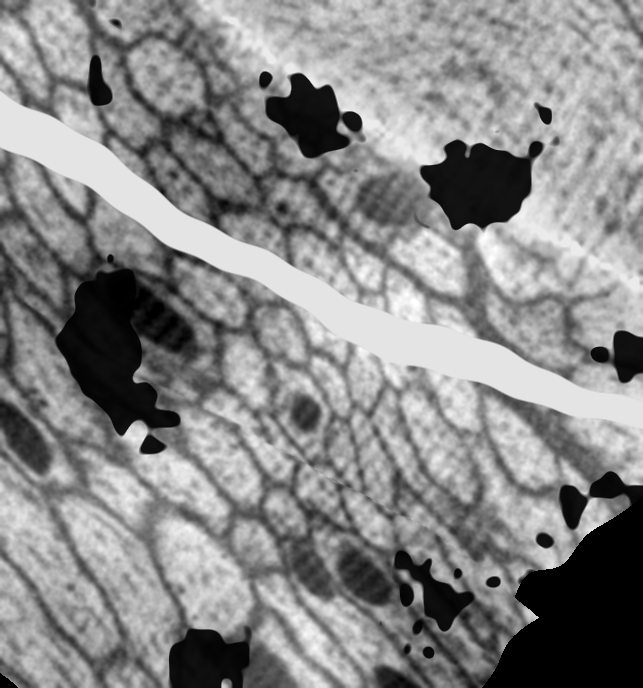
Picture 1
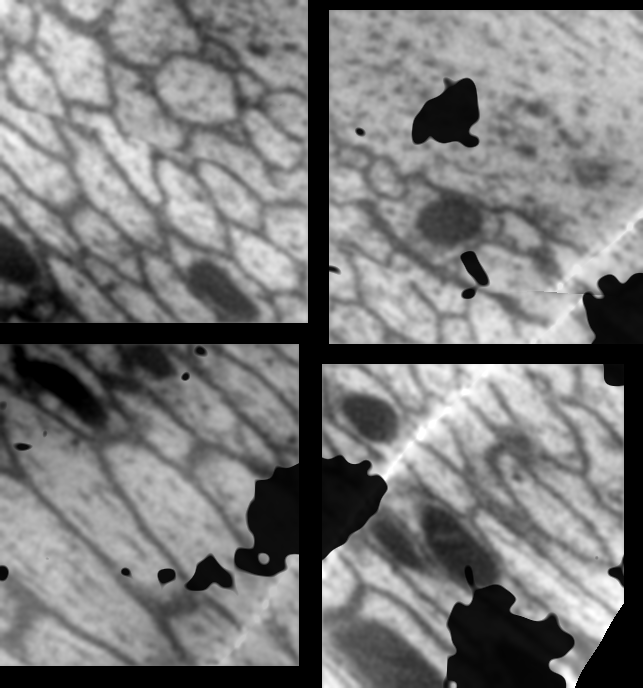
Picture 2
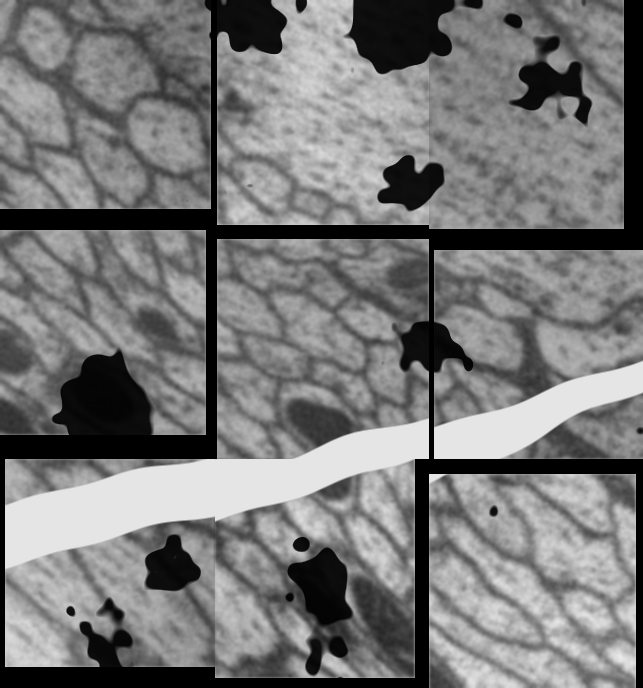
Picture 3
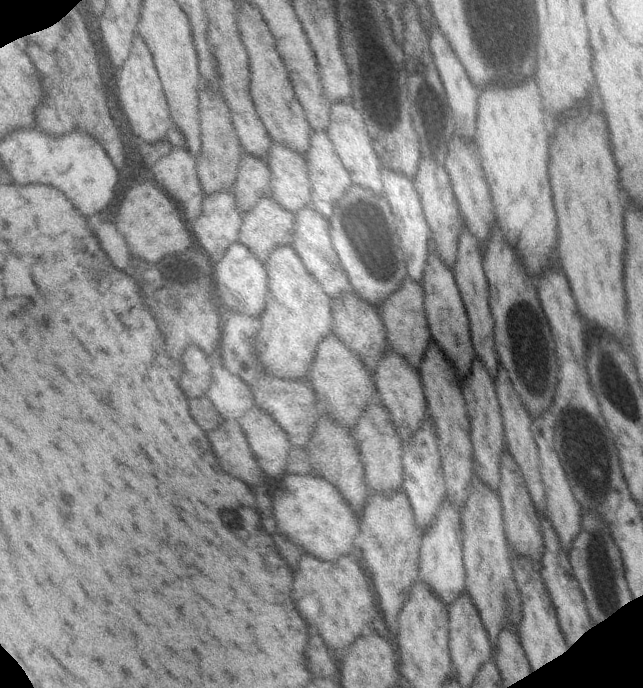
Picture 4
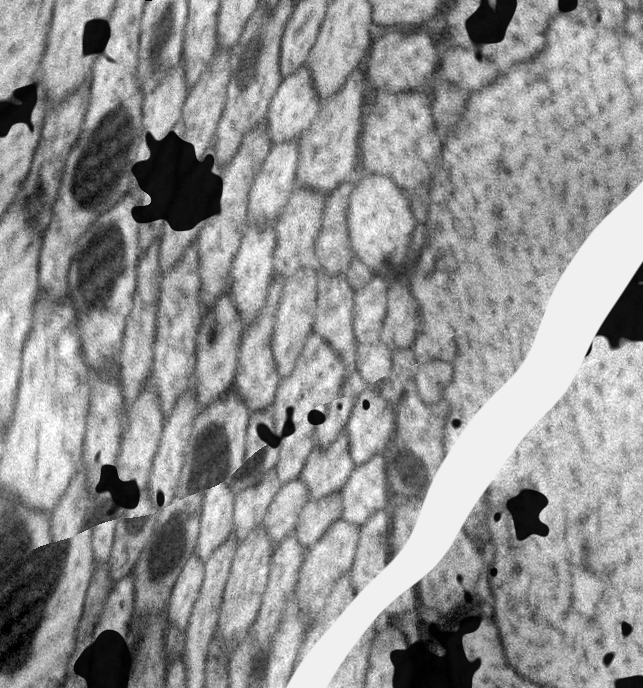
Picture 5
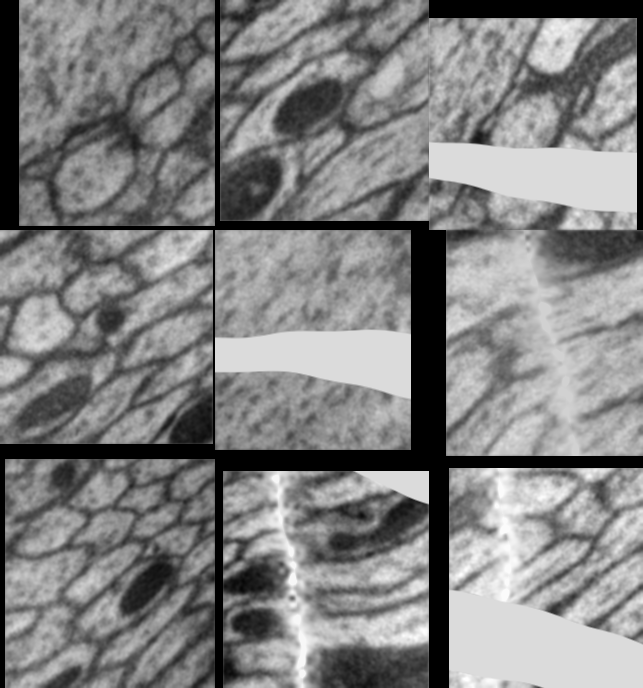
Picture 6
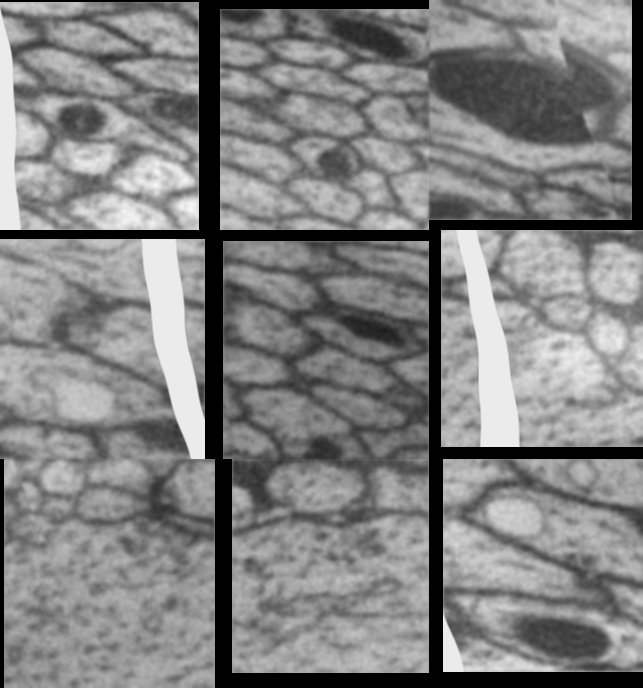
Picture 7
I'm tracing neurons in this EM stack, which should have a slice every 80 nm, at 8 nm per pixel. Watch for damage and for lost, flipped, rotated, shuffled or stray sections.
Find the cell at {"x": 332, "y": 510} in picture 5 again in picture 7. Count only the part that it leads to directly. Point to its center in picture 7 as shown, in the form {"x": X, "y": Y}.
{"x": 373, "y": 184}

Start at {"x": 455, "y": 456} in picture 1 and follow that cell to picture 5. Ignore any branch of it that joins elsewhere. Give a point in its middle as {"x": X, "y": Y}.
{"x": 327, "y": 560}

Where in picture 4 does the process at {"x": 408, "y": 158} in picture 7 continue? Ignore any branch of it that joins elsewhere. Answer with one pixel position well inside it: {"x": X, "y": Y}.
{"x": 290, "y": 191}

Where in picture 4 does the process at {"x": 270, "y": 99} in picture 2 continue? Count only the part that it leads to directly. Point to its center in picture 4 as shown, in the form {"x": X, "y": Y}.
{"x": 230, "y": 444}

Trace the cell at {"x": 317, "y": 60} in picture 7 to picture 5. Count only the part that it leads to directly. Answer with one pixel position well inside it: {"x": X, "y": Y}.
{"x": 185, "y": 588}

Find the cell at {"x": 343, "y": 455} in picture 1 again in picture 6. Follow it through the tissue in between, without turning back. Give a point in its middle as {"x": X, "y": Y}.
{"x": 176, "y": 540}

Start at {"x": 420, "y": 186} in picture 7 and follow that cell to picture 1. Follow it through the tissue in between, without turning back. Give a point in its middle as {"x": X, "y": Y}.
{"x": 365, "y": 381}

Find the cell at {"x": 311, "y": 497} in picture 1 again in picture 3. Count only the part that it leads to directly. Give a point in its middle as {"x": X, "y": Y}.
{"x": 317, "y": 525}

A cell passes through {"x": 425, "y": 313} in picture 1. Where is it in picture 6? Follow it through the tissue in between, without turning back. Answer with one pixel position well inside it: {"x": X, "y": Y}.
{"x": 101, "y": 491}

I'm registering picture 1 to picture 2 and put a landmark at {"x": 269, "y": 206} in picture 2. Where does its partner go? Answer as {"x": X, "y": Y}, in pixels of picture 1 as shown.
{"x": 213, "y": 192}

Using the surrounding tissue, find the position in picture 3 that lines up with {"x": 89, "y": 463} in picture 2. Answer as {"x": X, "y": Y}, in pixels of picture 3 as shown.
{"x": 76, "y": 564}

